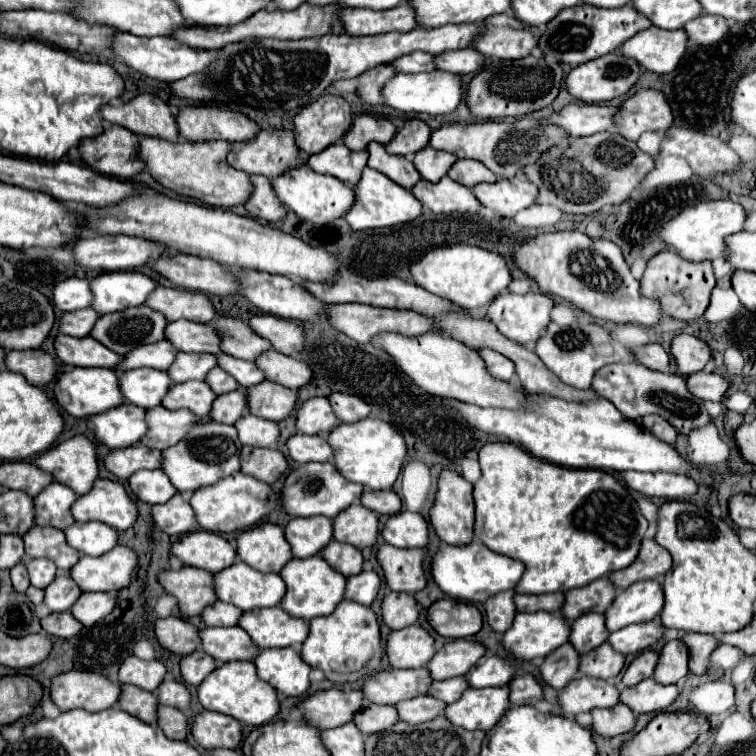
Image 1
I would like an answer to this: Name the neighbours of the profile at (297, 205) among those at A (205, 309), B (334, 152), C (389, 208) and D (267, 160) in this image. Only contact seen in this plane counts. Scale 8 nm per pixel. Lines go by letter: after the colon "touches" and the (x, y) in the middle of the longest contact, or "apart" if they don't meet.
A: apart
B: touches (328, 174)
C: touches (354, 203)
D: touches (287, 171)

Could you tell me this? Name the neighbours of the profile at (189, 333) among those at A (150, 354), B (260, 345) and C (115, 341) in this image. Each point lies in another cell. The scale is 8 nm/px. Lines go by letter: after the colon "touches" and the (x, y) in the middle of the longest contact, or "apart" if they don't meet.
A: touches (171, 344)
B: touches (218, 335)
C: touches (164, 329)

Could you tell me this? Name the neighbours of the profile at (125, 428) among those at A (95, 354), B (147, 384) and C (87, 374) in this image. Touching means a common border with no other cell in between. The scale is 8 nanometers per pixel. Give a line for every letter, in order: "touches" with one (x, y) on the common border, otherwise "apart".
A: apart
B: touches (135, 404)
C: touches (105, 411)

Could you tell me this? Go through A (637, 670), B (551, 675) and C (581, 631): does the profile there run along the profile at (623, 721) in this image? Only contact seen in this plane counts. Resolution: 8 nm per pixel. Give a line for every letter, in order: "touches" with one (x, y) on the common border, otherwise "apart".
A: apart
B: apart
C: apart

